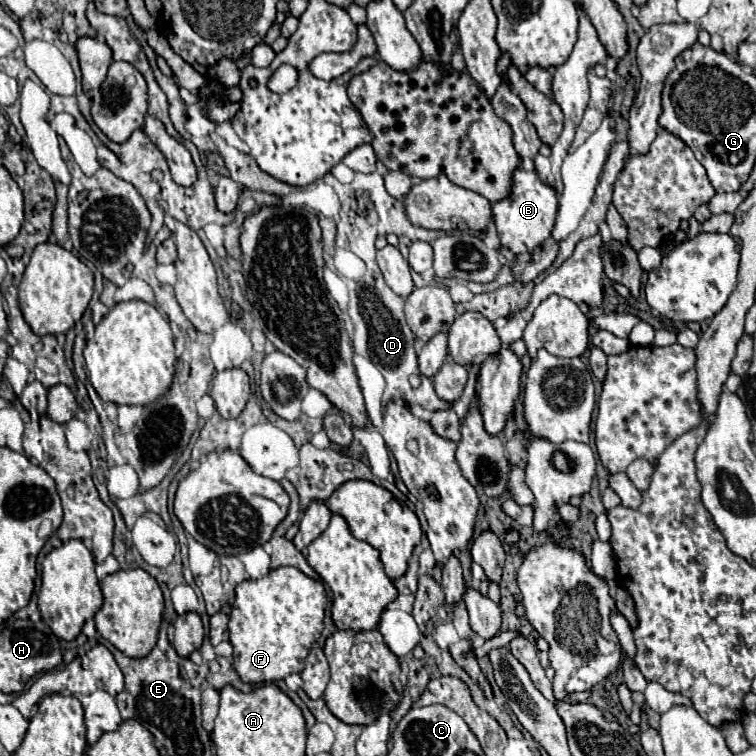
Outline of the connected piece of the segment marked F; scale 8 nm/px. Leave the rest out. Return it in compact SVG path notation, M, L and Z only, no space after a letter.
M294 567L272 569L256 581L236 587L236 603L230 613L228 633L234 647L234 669L244 683L274 683L290 673L300 673L304 659L322 633L326 609L322 583L308 579Z

